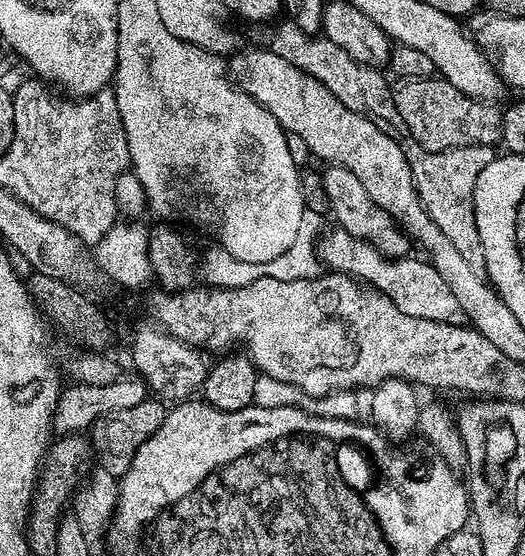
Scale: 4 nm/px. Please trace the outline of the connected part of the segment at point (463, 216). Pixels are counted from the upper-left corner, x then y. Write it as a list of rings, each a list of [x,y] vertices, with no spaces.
[[[293,19],[285,20],[271,36],[270,51],[285,58],[285,62],[293,62],[293,66],[314,80],[321,81],[349,110],[375,121],[384,132],[398,140],[429,218],[437,222],[441,234],[453,242],[453,247],[465,258],[465,262],[469,262],[469,266],[473,266],[473,270],[486,273],[485,246],[481,246],[481,234],[477,234],[473,194],[481,170],[495,160],[496,149],[492,146],[457,146],[440,152],[425,150],[411,137],[405,122],[401,122],[401,114],[397,114],[397,106],[393,106],[391,84],[382,76],[384,73],[380,69],[353,62],[353,58],[349,58],[341,46],[333,46],[326,36],[307,35],[295,25]]]

